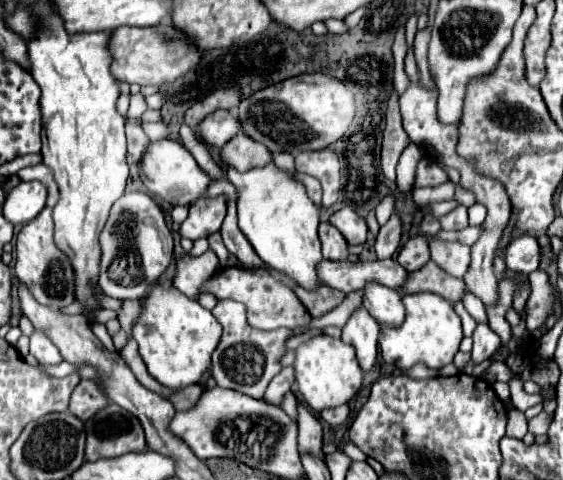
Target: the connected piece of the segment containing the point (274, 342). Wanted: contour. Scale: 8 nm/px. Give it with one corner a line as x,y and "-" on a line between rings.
219,300
213,308
213,316
223,326
223,336
211,358
211,374
221,388
231,388
251,398
263,398
263,392
271,378
281,370
281,356
285,354
285,340
291,336
291,330
277,328
271,332
255,330
247,324
245,306
241,302

